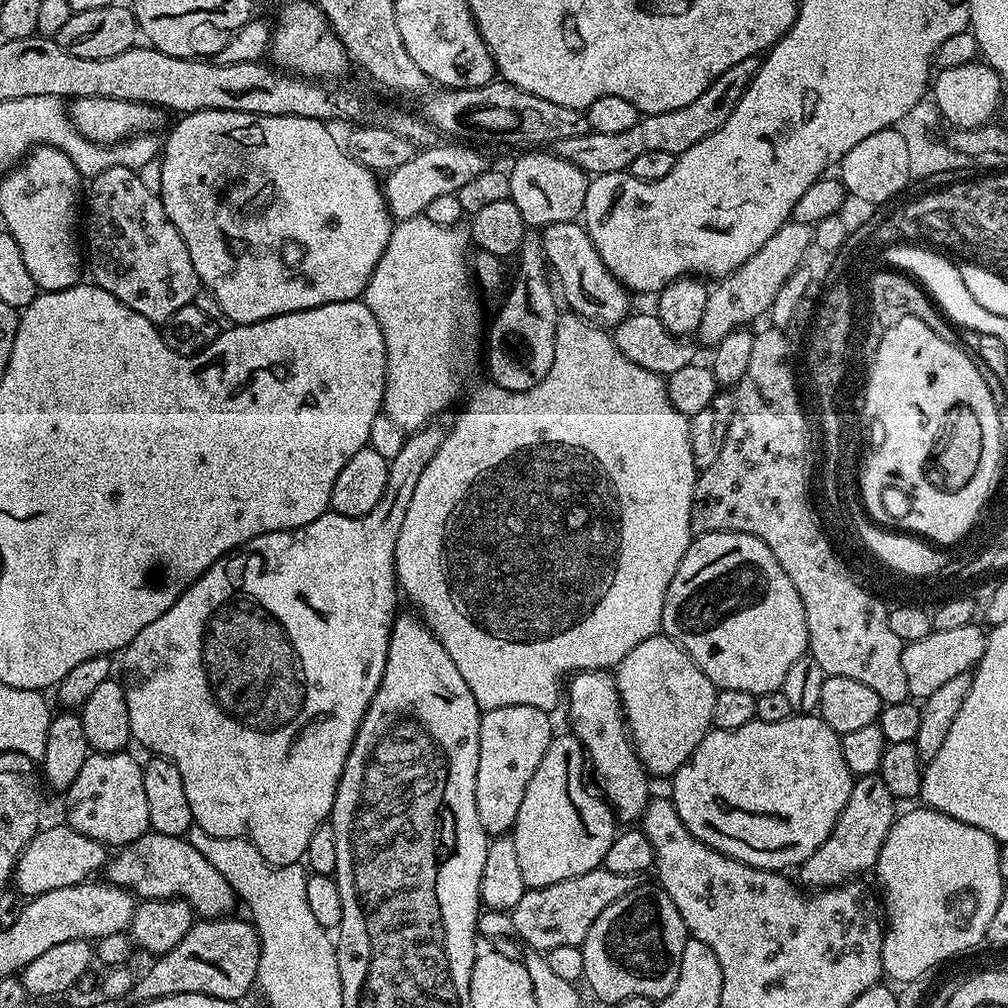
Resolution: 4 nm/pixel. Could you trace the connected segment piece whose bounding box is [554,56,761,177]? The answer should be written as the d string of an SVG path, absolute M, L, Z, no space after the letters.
M760 56L742 58L742 62L730 66L730 70L723 72L709 88L702 90L702 94L698 94L698 98L694 98L690 106L641 115L640 120L630 126L630 130L618 134L598 134L589 130L578 138L558 140L554 151L563 160L569 160L571 164L588 173L589 177L626 172L634 158L648 151L666 150L672 156L681 156L686 150L690 150L690 146L694 146L694 142L702 142L702 138L714 134L714 130L721 128L726 118L734 114L734 106L738 106L742 94L746 94L750 82L758 74L760 62Z

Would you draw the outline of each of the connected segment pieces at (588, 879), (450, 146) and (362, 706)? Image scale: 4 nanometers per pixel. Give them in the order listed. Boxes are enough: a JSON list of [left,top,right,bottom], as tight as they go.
[[510,866,637,954],[383,142,486,220],[122,422,448,868]]

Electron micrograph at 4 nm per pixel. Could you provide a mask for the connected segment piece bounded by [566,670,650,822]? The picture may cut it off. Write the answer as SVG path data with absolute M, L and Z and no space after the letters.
M597 670L595 672L578 672L571 677L572 685L567 685L566 688L566 704L568 700L568 720L572 723L572 728L570 728L571 735L578 738L578 742L582 747L584 747L585 757L590 761L590 768L596 771L596 780L600 783L599 791L602 793L605 800L608 801L608 805L611 806L612 811L615 812L617 821L624 822L624 820L632 820L628 822L636 822L641 819L648 805L650 799L650 793L648 793L648 783L650 783L650 777L647 770L644 768L644 764L640 761L638 754L636 753L636 748L632 745L632 737L628 732L628 725L624 723L624 709L620 707L620 695L616 689L616 678L611 671L608 670Z

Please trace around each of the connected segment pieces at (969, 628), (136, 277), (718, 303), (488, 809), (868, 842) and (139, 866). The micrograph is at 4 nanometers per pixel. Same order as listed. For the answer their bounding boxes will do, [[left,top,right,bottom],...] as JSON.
[[902,622,988,702],[82,166,202,322],[698,223,813,346],[474,706,554,837],[799,774,898,890],[106,830,238,918]]

